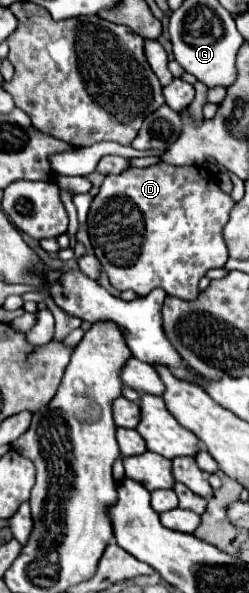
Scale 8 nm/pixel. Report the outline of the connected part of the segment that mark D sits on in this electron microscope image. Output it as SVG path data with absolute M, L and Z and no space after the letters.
M161 161L145 169L131 167L131 171L125 171L123 175L107 175L99 195L91 203L87 231L93 253L117 291L131 289L137 297L145 297L161 287L171 297L193 301L199 295L201 277L205 277L209 269L225 267L229 259L223 227L229 221L233 205L233 199L219 189L217 177L205 167L175 167Z

